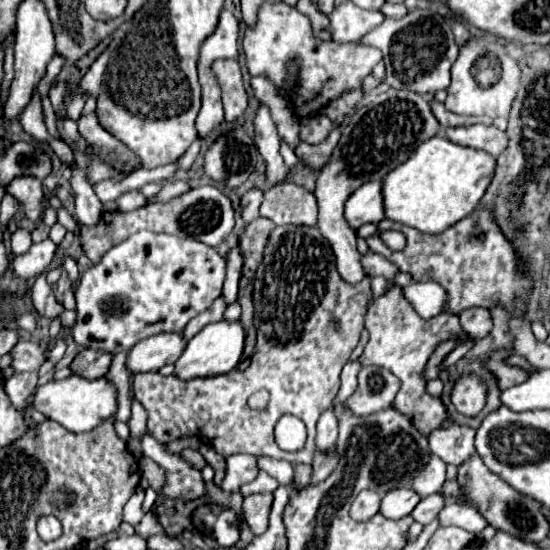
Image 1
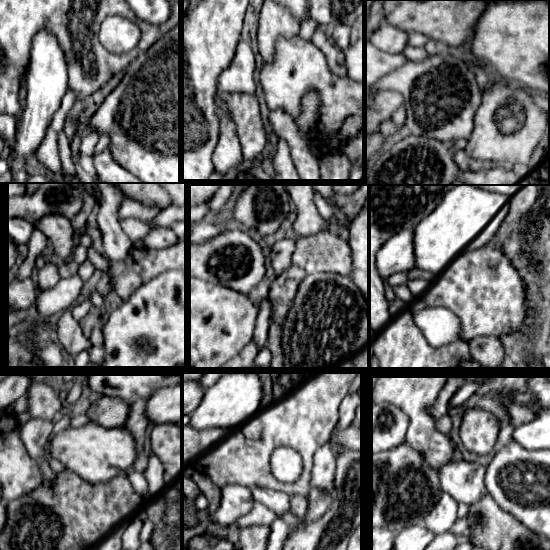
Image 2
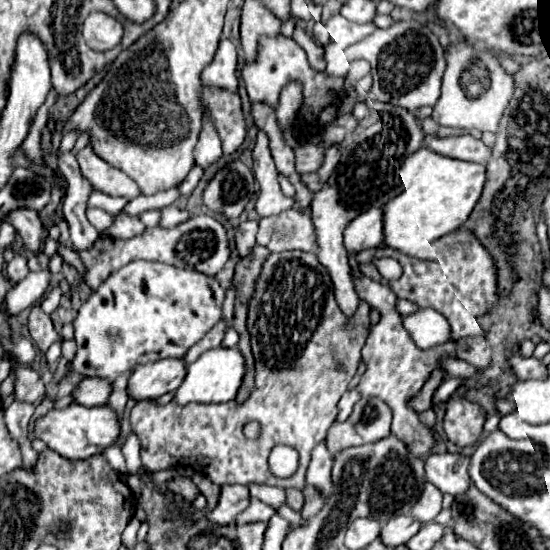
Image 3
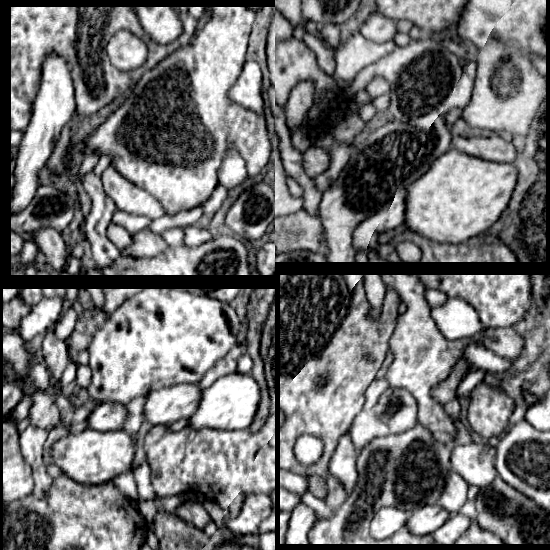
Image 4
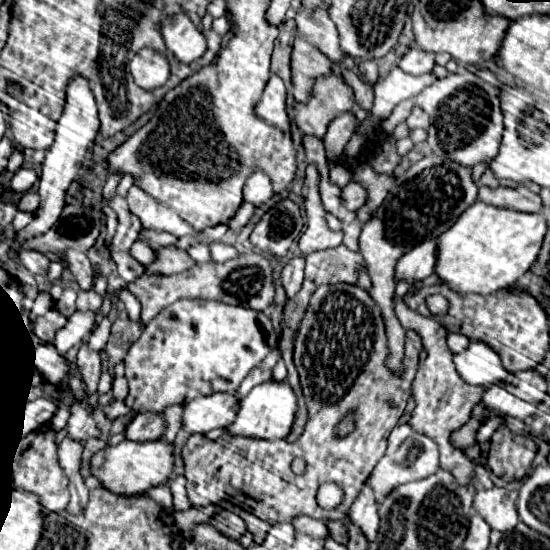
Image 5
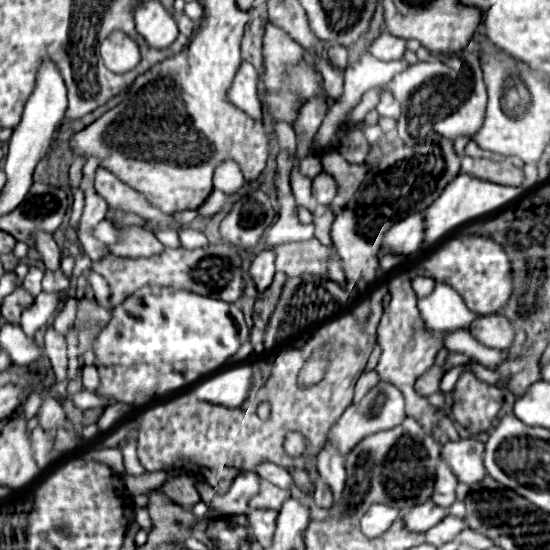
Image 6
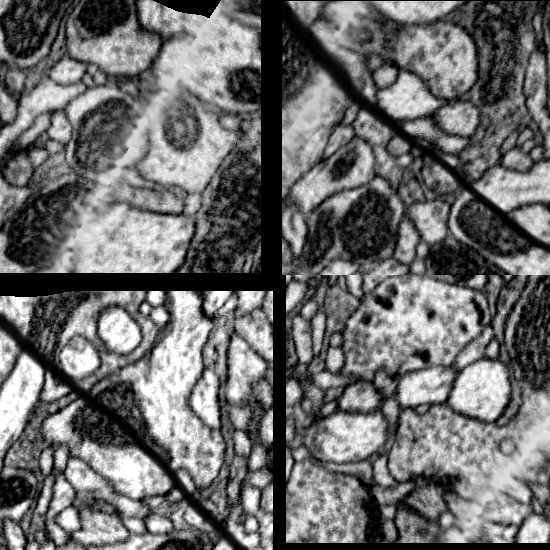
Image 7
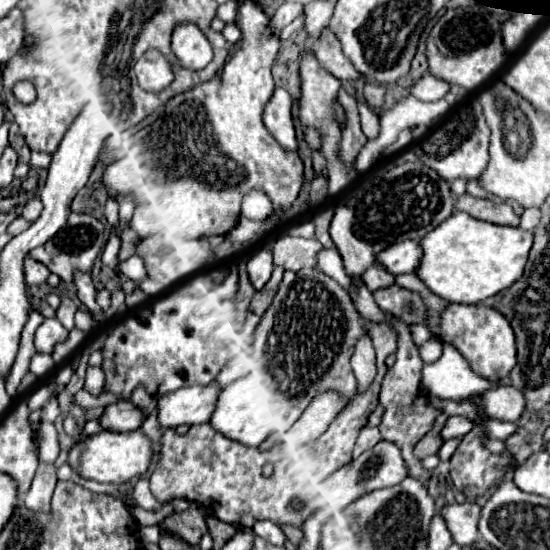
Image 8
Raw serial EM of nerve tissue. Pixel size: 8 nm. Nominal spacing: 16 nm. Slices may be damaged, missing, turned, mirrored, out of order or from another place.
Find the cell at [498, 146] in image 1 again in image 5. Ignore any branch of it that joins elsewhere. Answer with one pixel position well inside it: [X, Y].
[520, 199]

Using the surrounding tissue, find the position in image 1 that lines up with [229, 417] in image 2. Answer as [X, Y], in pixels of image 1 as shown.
[213, 365]

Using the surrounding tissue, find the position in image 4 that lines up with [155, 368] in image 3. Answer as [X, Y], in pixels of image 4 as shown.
[169, 394]

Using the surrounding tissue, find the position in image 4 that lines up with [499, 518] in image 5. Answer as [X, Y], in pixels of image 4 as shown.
[476, 473]

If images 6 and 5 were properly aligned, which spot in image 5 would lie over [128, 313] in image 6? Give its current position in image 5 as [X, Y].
[160, 327]

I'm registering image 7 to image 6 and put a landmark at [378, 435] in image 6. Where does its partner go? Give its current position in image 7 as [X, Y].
[344, 193]

